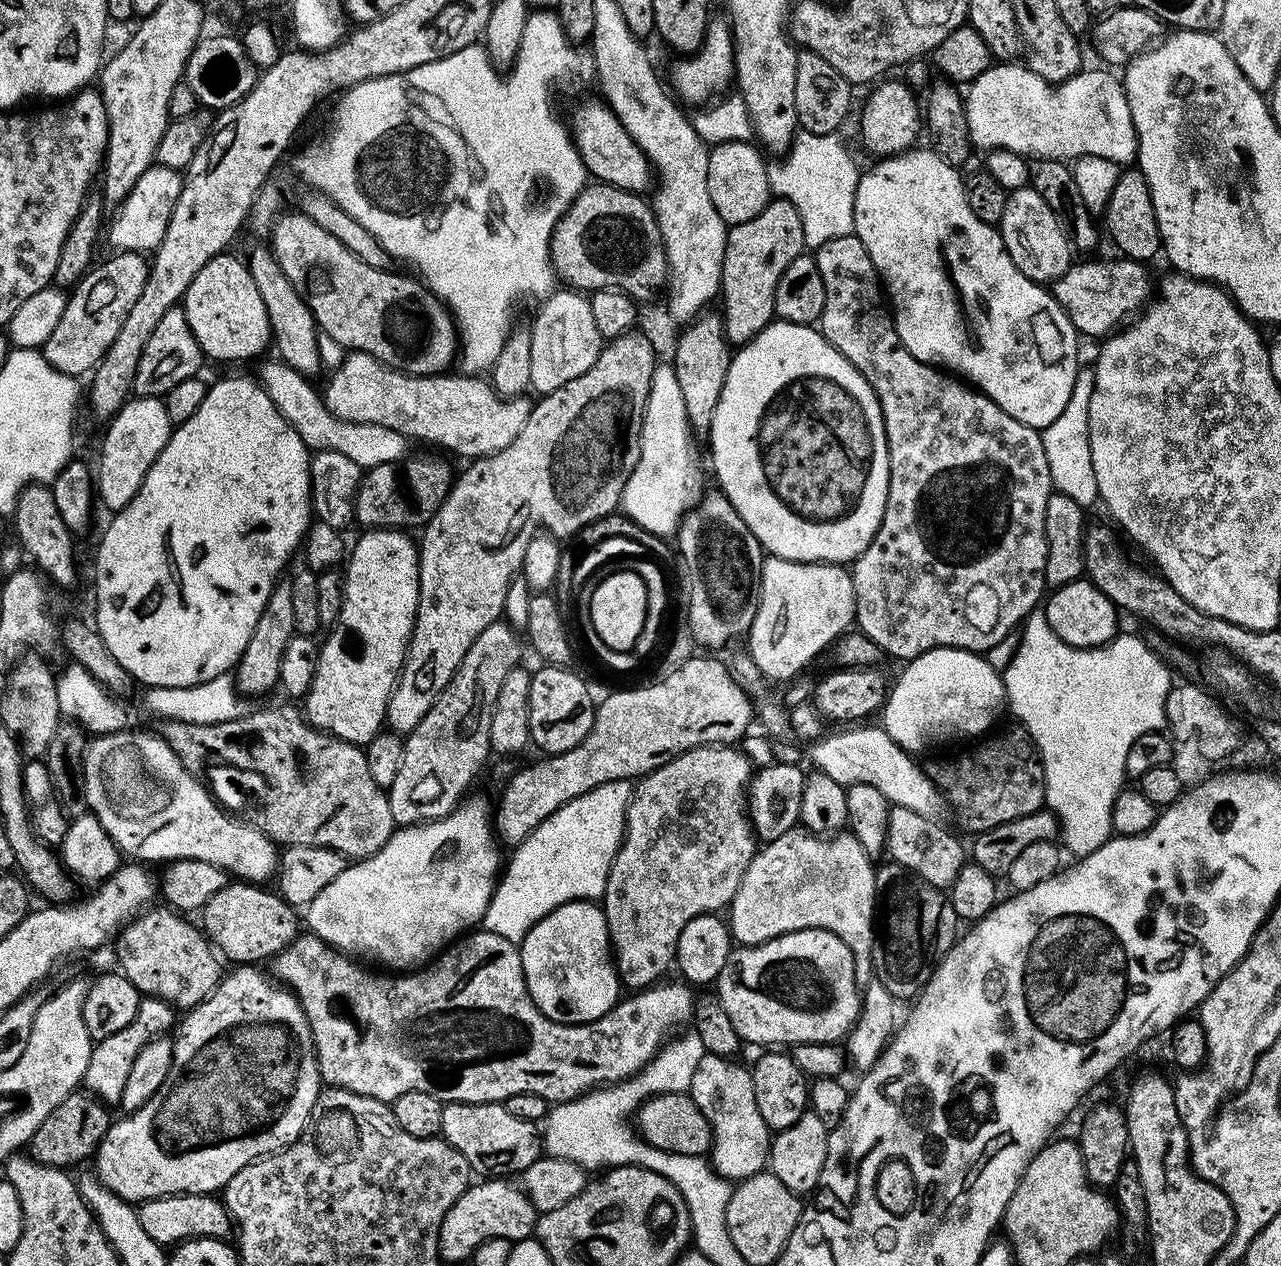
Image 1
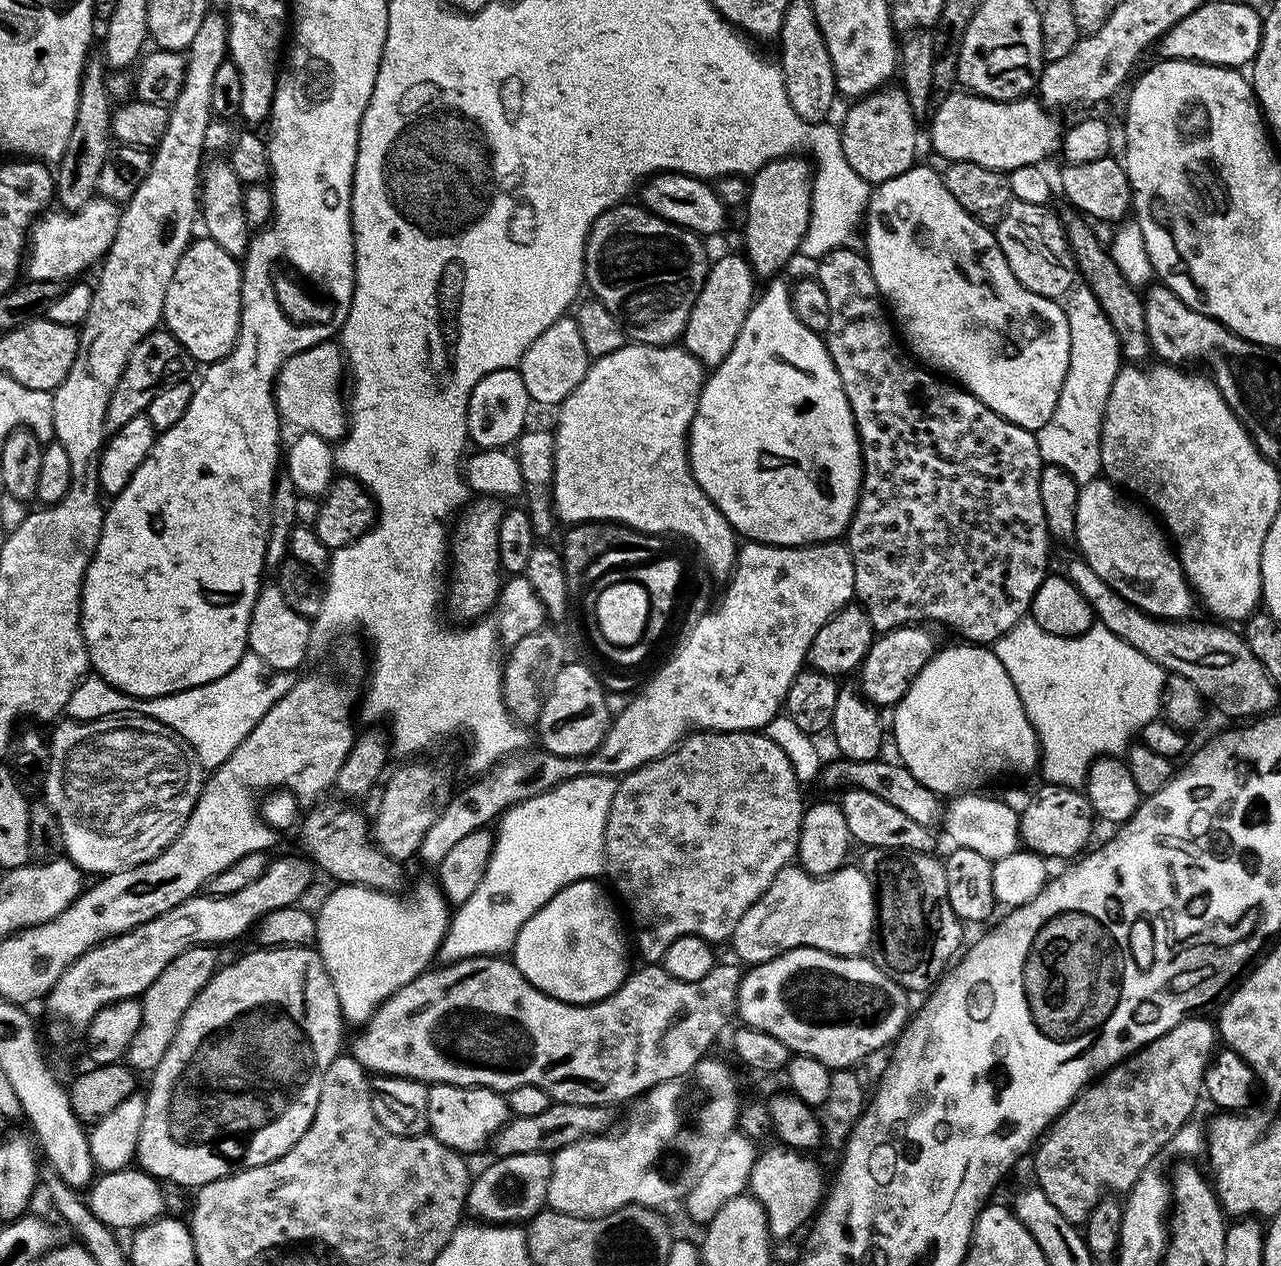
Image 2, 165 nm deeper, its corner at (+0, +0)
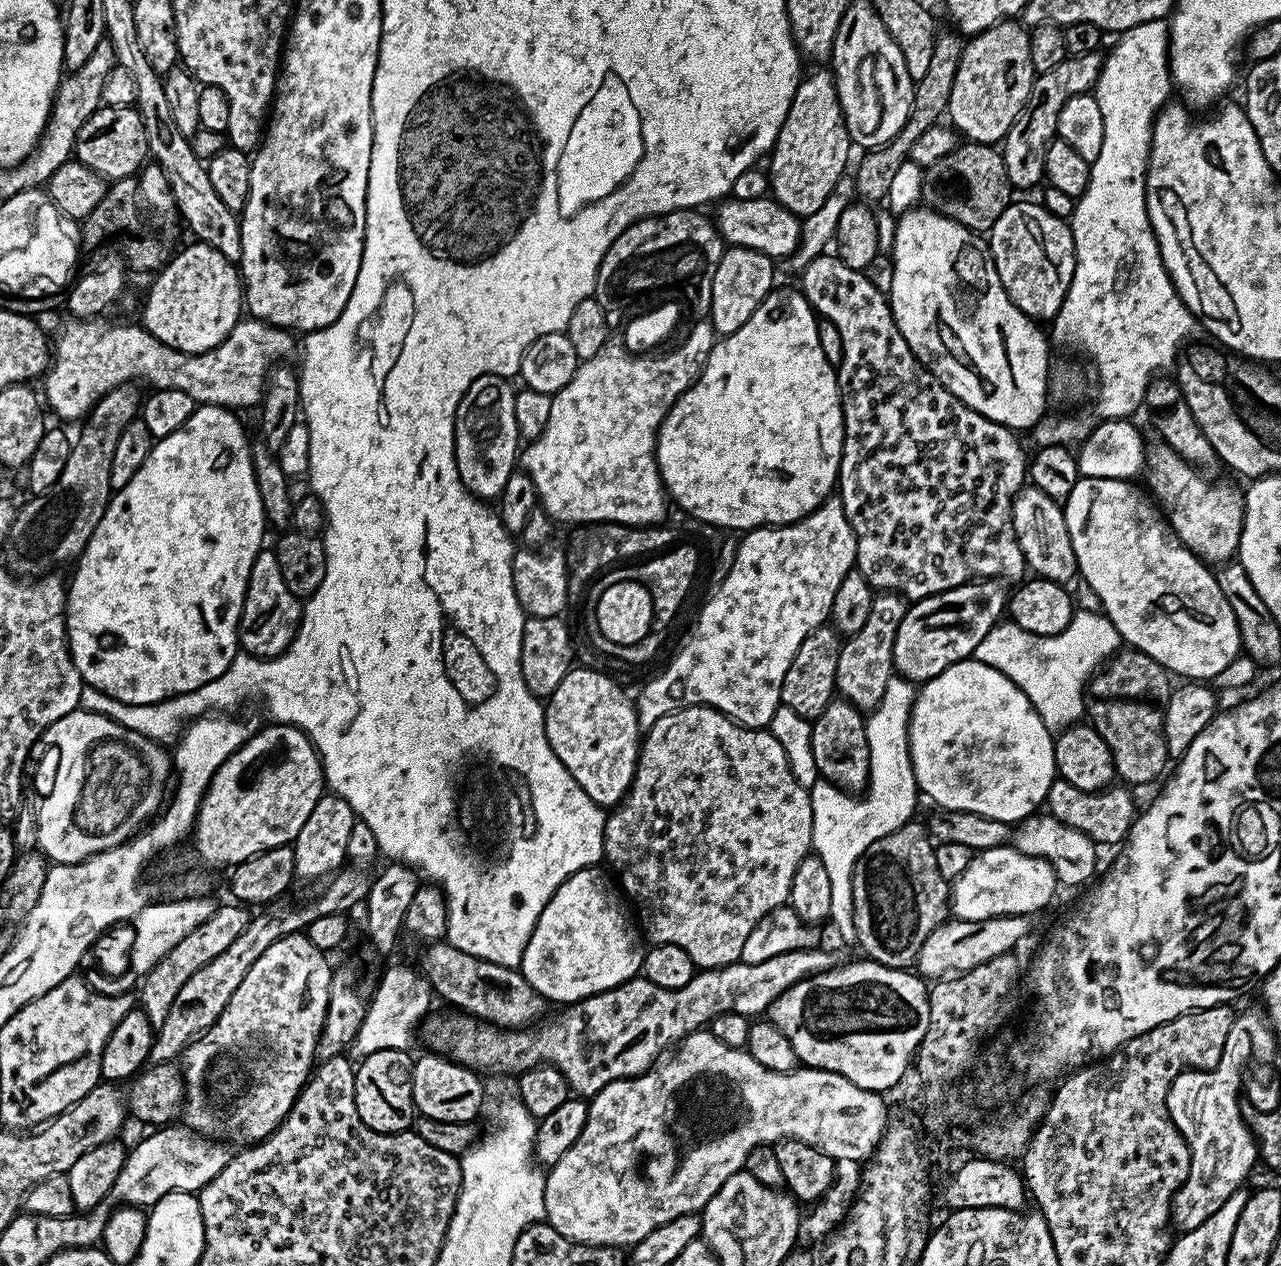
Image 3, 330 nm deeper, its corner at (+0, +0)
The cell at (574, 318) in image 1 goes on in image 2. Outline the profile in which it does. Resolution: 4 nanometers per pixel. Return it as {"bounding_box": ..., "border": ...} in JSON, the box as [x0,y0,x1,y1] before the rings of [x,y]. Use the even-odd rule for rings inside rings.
{"bounding_box":[518,318,590,406],"border":[[[561,318],[555,320],[547,330],[538,334],[534,342],[520,359],[518,371],[522,374],[522,382],[526,382],[529,401],[540,404],[558,406],[575,390],[578,382],[588,373],[590,357],[586,350],[586,342],[582,340],[582,330],[575,319]]]}

